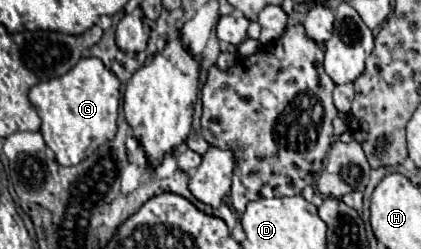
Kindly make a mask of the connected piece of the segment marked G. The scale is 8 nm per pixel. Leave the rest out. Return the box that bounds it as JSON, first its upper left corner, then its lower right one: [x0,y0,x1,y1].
[30,58,120,166]

